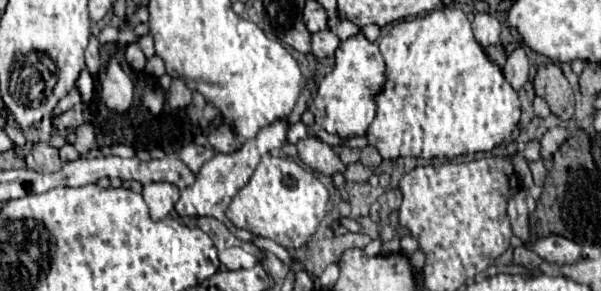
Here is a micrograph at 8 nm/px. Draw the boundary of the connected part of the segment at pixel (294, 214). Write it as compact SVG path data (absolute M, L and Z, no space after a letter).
M264 155L262 161L258 163L254 175L250 177L248 185L244 185L232 199L226 217L234 223L238 229L246 229L252 235L266 237L282 245L284 249L300 249L306 247L316 233L320 221L324 219L328 211L328 189L320 183L320 179L314 175L314 171L302 169L296 161L286 159L286 157L274 157L274 155Z

